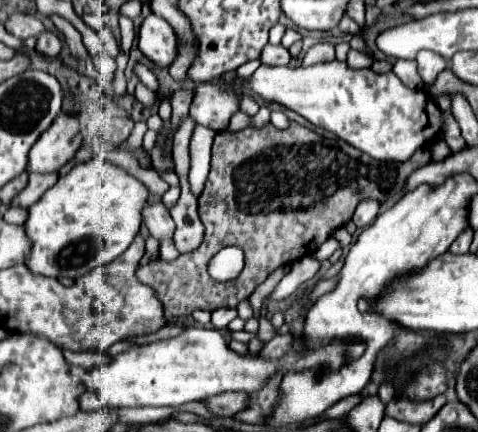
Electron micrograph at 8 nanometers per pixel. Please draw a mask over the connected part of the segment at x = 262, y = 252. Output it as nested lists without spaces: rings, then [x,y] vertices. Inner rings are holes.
[[[291,124],[289,130],[277,130],[275,126],[265,126],[261,130],[257,128],[245,128],[239,132],[219,132],[213,140],[211,150],[211,172],[205,182],[205,190],[199,196],[199,214],[201,222],[205,226],[205,240],[203,244],[191,252],[179,256],[175,262],[149,262],[147,266],[141,266],[137,270],[137,278],[151,286],[159,300],[165,306],[165,316],[171,320],[173,316],[189,316],[193,310],[217,310],[217,308],[235,308],[241,300],[249,300],[253,290],[265,282],[265,278],[279,266],[291,264],[303,256],[311,254],[331,236],[333,230],[347,224],[361,200],[373,198],[379,202],[391,200],[405,188],[405,180],[409,174],[425,164],[431,162],[431,150],[427,146],[419,148],[409,160],[405,162],[379,162],[369,156],[365,156],[361,150],[353,148],[351,144],[345,144],[341,140],[341,146],[327,144],[321,136],[317,136],[313,130]],[[235,244],[245,252],[245,268],[243,272],[229,282],[215,282],[207,274],[207,264],[211,256],[215,256],[219,250]]]

